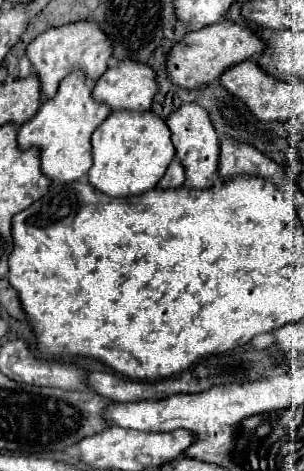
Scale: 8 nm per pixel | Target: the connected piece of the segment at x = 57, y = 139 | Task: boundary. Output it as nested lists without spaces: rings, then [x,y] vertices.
[[[72,72],[60,82],[60,88],[54,98],[40,106],[40,112],[20,126],[18,130],[18,148],[38,148],[42,174],[52,182],[76,182],[84,178],[92,166],[90,156],[90,136],[104,122],[110,110],[104,104],[94,104],[90,98],[90,86],[80,72]]]

